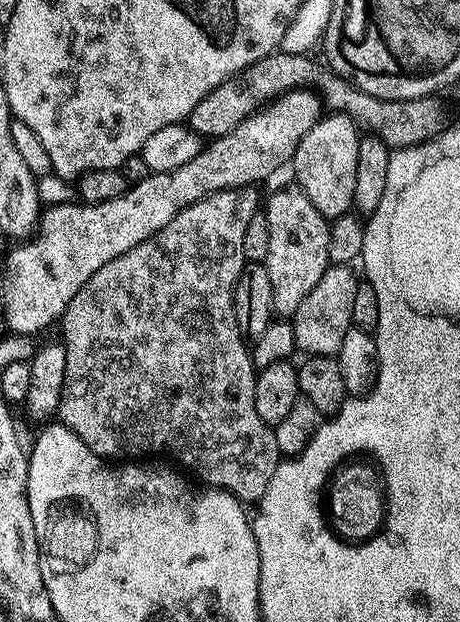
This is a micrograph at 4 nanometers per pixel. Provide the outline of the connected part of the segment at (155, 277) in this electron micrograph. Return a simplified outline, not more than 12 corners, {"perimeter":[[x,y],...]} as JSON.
{"perimeter":[[254,186],[108,260],[57,412],[261,503],[280,461],[234,315]]}

